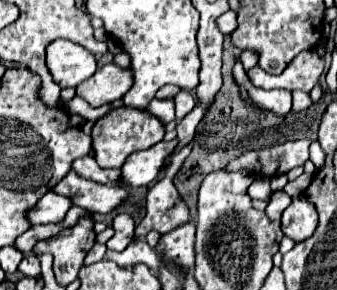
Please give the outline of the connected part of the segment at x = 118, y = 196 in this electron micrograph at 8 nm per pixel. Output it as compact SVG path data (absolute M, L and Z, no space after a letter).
M68 172L52 190L60 196L68 196L74 206L84 208L90 214L108 214L128 196L126 188L118 188L112 184L96 184L76 176L76 172Z

